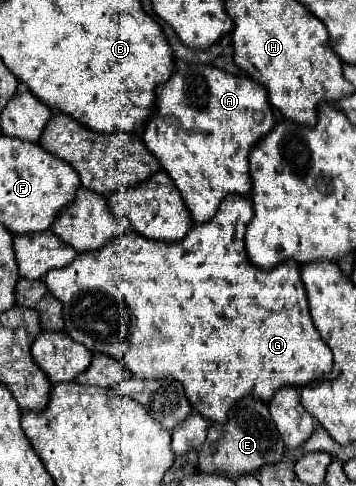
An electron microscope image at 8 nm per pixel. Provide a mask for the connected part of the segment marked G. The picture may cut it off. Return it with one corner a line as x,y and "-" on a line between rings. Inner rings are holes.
231,193
227,195
215,217
209,219
207,223
193,223
193,227
189,229
189,233
181,239
181,241
157,241
157,239
147,239
135,231
129,231
121,237
113,237
107,245
103,245
97,251
85,251
85,253
77,253
77,257
73,259
73,263
69,263
67,267
59,267
59,269
51,269
45,275
45,285
51,291
53,297
57,297
63,303
63,319
65,319
65,331
79,343
83,343
89,351
93,353
107,353
113,355
115,359
121,361
121,365
125,369
129,369
133,375
137,377
173,377
177,381
183,383
185,395
189,399
189,403
207,419
211,421
225,421
229,407
233,405
233,401
241,399
243,395
253,395
257,399
269,401
273,397
273,393
285,385
297,385
303,387
305,383
323,377
325,373
329,373
331,365
333,365
333,357
331,357
331,349
329,345
321,339
319,331
315,329
311,315
309,315
309,305
307,305
307,297
303,293
303,283
301,283
300,268
293,260
288,260
273,269
259,269
257,265
253,265
245,253
245,243
243,243
243,235
245,235
245,225
251,221
251,201
239,193

